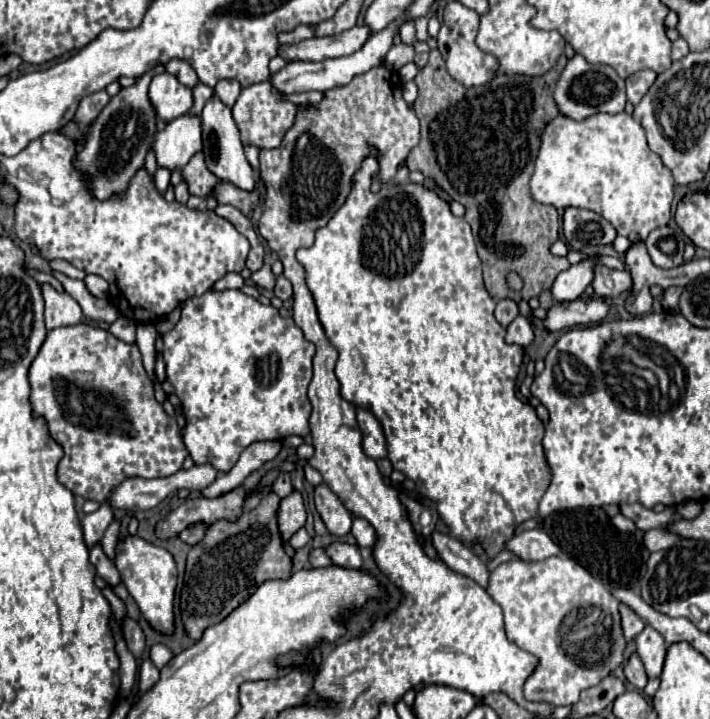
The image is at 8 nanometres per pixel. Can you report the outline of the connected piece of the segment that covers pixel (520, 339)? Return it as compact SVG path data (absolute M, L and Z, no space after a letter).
M523 315L515 317L511 321L511 325L507 327L507 337L505 337L507 343L517 343L521 347L527 347L531 341L533 341L533 329L531 329L531 323L529 319L525 319Z

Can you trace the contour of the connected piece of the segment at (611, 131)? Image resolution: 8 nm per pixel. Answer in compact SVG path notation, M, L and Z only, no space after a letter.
M599 113L591 115L591 119L585 119L583 123L575 123L573 119L563 119L563 115L559 115L547 123L531 179L531 197L537 203L553 205L559 211L567 207L595 211L607 219L619 235L631 239L633 243L639 243L645 241L653 229L669 223L673 195L675 181L671 171L661 163L661 157L649 149L643 127L639 127L631 115Z

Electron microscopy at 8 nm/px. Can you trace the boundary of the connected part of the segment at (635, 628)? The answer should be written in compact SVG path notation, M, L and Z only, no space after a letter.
M623 603L619 605L619 611L621 611L621 623L623 623L625 639L631 641L633 637L637 637L637 635L643 631L645 623L643 623L643 619L641 619L631 607L627 607L627 605L623 605Z

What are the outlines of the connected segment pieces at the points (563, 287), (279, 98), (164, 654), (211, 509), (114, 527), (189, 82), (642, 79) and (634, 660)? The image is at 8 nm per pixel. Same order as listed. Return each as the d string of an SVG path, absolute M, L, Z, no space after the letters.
M595 259L581 261L577 265L571 265L567 271L559 273L555 283L551 285L551 297L557 303L571 303L579 299L585 291L585 287L591 283L591 267L595 267Z
M261 81L261 83L253 83L253 85L245 87L233 107L233 119L239 125L243 145L255 145L257 149L279 147L285 133L293 127L299 107L303 107L303 105L297 105L297 103L285 99L285 95L281 91L277 91L271 81Z
M153 645L151 647L151 661L161 669L161 667L165 667L169 661L171 661L171 657L173 657L173 653L165 647L165 645Z
M237 487L221 497L215 499L187 499L179 509L175 509L171 515L167 515L157 525L159 537L173 537L179 535L185 527L189 527L195 521L205 521L211 525L215 519L237 519L241 515L241 507L245 503L245 489Z
M114 520L107 528L102 540L101 546L104 553L111 560L115 558L115 547L118 542L118 536L120 532L120 520Z
M173 59L171 63L167 63L167 73L171 73L181 85L193 89L197 83L199 83L199 77L195 75L195 71L191 71L191 65L189 63L183 63L179 59Z
M639 71L627 79L627 101L637 105L643 95L649 91L649 87L655 83L655 73L653 71Z
M633 653L629 657L629 661L625 663L625 677L639 691L643 691L643 687L647 685L647 673L645 673L645 667L643 667L643 663L641 663L637 653Z

